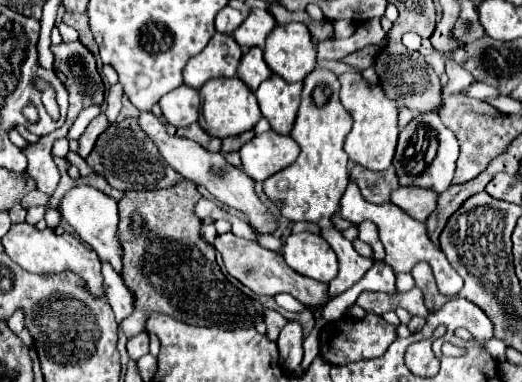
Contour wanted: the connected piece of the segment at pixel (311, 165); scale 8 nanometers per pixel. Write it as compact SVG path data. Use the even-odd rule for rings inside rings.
M315 66L315 70L303 80L303 94L301 94L301 106L297 112L297 120L293 124L291 136L301 146L299 158L279 174L269 176L263 182L265 194L277 202L281 208L281 214L293 222L307 220L321 226L321 236L331 244L339 258L339 274L328 285L329 299L332 300L341 293L353 287L374 264L372 258L363 258L355 252L349 240L341 236L337 228L331 224L331 214L337 212L339 200L349 184L349 158L343 150L343 140L351 130L351 114L343 110L343 104L339 100L339 78L327 68ZM285 180L285 190L277 188L277 182Z

